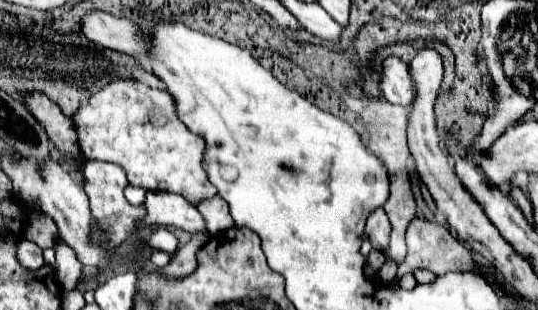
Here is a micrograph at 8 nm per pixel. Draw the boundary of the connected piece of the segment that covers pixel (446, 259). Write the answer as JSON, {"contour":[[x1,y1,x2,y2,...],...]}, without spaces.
{"contour":[[415,218,415,220,411,220,411,224,407,228,407,256,399,264,397,278,403,276,403,274,407,274,407,272,413,272,415,268,427,268,427,270,435,272,437,276,441,276,445,272,475,270,475,262,469,256,469,252,451,236,451,232,445,226]]}

